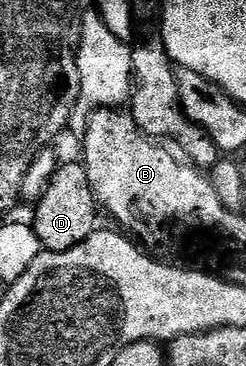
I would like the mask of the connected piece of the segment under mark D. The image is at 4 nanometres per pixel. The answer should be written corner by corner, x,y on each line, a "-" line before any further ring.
64,163
56,170
50,187
36,210
34,227
41,245
50,252
65,252
93,236
101,227
102,205
96,198
90,174
83,163

